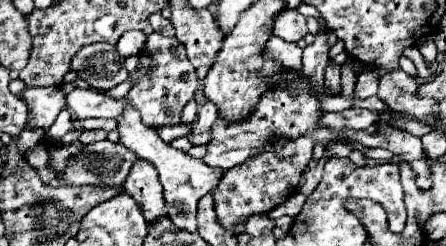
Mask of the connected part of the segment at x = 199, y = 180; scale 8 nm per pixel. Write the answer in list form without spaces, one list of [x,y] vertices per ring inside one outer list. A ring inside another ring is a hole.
[[[125,103],[125,109],[123,113],[117,117],[117,131],[121,135],[121,143],[133,151],[137,157],[141,159],[147,159],[153,163],[153,167],[157,169],[159,173],[159,181],[163,185],[163,195],[165,195],[165,209],[167,209],[167,215],[173,217],[175,213],[195,213],[197,211],[197,201],[209,193],[213,187],[219,185],[221,177],[223,177],[223,169],[217,169],[217,167],[211,167],[207,165],[205,161],[201,159],[195,159],[179,149],[173,149],[169,143],[165,143],[159,135],[157,135],[157,129],[153,127],[147,127],[143,121],[141,121],[141,115],[139,111]]]

